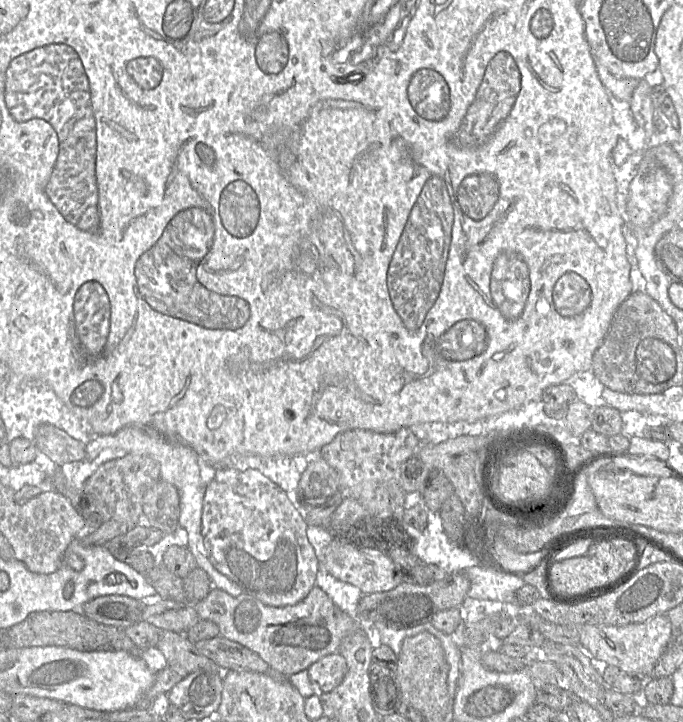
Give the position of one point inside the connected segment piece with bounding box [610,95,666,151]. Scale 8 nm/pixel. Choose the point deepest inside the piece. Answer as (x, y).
(628, 129)

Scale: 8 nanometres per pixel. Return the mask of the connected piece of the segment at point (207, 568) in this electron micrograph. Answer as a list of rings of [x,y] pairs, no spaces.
[[[127,426],[114,434],[98,435],[94,437],[96,443],[108,443],[108,447],[123,449],[126,452],[125,455],[149,456],[160,464],[160,479],[174,485],[178,490],[180,503],[179,525],[187,531],[187,547],[195,557],[198,566],[209,575],[212,584],[216,588],[234,597],[241,595],[243,593],[242,588],[215,569],[202,546],[202,511],[206,484],[202,481],[200,476],[198,454],[186,445],[164,439],[159,436],[155,430],[146,430],[139,426]]]

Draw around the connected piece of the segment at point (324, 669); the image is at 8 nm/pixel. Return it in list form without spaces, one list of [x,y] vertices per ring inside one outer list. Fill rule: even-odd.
[[[334,653],[312,664],[307,671],[316,692],[327,693],[341,684],[347,672],[347,663],[340,653]]]

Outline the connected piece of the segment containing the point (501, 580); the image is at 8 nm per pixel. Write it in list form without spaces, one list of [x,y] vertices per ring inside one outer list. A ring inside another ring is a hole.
[[[472,566],[468,569],[466,569],[464,572],[459,573],[465,573],[469,579],[470,587],[467,592],[467,596],[474,598],[474,599],[482,599],[482,600],[494,600],[494,601],[500,601],[505,604],[515,604],[516,603],[516,592],[524,585],[526,584],[521,576],[521,574],[512,574],[507,575],[500,572],[495,571],[492,567],[478,567]]]

